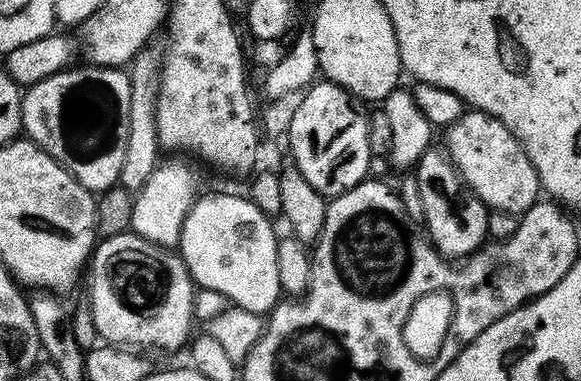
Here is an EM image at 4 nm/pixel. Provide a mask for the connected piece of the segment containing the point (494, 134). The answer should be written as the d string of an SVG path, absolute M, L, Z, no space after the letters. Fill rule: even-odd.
M469 109L443 131L443 149L464 179L464 185L492 210L505 210L521 215L535 204L542 194L540 177L522 144L497 118L481 110Z

